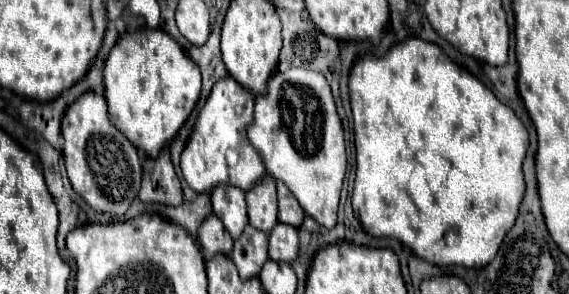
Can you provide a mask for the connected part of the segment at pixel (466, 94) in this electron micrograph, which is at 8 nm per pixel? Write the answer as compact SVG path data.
M408 38L400 44L394 44L384 58L364 56L360 58L350 72L350 102L352 102L352 118L354 118L354 144L356 144L356 178L352 190L352 206L360 214L360 222L364 230L378 238L390 236L404 242L416 256L424 258L436 266L464 266L464 268L480 268L486 266L498 252L502 238L508 234L510 226L514 226L518 218L518 208L524 198L524 174L522 162L528 150L528 130L518 120L508 106L504 106L478 78L474 78L464 68L456 66L436 44L424 42L420 38Z

